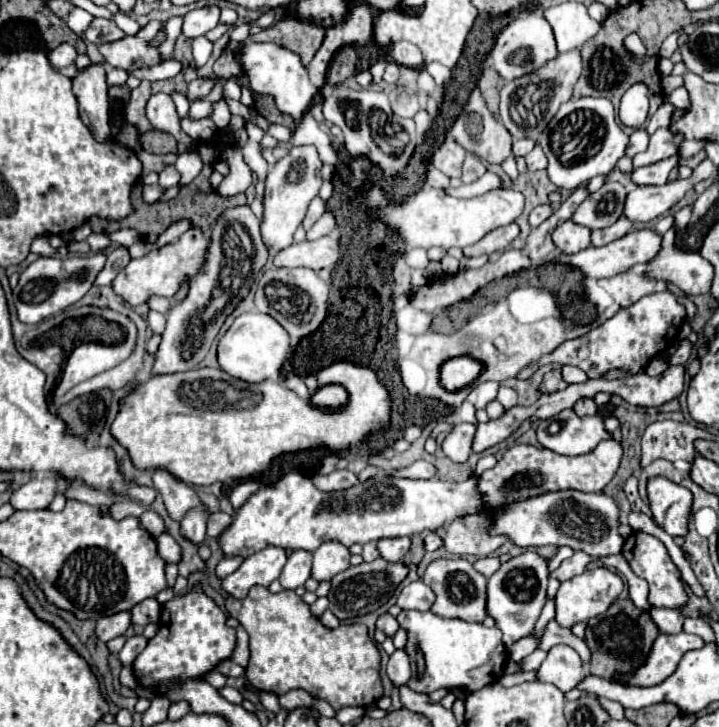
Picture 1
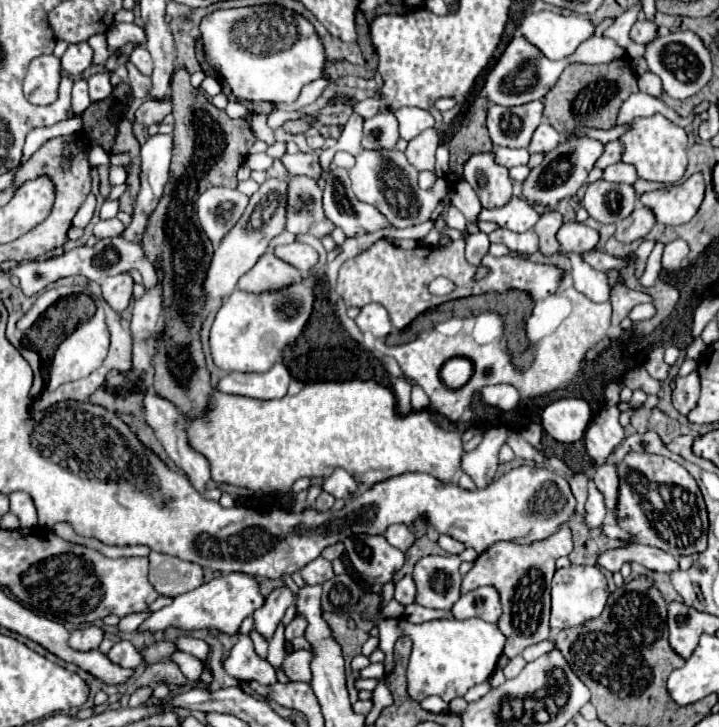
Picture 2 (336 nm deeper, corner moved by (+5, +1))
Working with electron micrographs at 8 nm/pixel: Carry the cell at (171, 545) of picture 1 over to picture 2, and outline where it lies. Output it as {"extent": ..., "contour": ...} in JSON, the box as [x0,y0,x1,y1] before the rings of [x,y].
{"extent":[149,552,203,598],"contour":[[[151,552],[149,560],[149,582],[161,596],[175,598],[197,588],[203,582],[203,570],[199,564],[159,552]]]}

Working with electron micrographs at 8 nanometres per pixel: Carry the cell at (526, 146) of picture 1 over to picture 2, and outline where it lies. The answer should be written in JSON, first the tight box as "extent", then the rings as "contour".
{"extent":[495,148,529,168],"contour":[[[495,148],[495,160],[505,168],[513,168],[519,164],[527,164],[529,152],[525,148]]]}

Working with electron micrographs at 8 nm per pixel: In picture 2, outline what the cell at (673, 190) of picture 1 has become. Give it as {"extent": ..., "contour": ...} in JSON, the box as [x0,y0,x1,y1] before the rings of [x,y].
{"extent":[639,174,703,226],"contour":[[[693,174],[683,184],[673,184],[671,190],[659,188],[653,192],[645,192],[639,196],[639,200],[655,214],[655,220],[659,224],[677,226],[689,222],[697,214],[703,202],[703,190],[703,176]]]}

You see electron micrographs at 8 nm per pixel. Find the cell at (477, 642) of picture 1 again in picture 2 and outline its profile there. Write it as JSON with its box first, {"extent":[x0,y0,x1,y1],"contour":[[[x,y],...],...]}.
{"extent":[379,618,505,702],"contour":[[[391,618],[379,620],[379,648],[385,652],[385,674],[389,676],[395,668],[395,654],[393,644],[401,634],[409,634],[413,640],[413,650],[407,668],[407,682],[409,682],[409,696],[417,702],[439,696],[445,702],[453,698],[465,696],[469,688],[489,680],[493,670],[497,668],[499,656],[503,654],[505,636],[497,624],[485,622],[481,618],[467,618],[467,620],[431,620],[423,624],[411,624],[407,618]]]}

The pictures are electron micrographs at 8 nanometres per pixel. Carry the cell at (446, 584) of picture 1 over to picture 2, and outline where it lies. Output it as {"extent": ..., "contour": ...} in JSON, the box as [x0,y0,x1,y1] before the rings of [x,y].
{"extent":[415,556,461,608],"contour":[[[425,556],[415,564],[417,604],[427,608],[451,608],[461,596],[459,556]]]}

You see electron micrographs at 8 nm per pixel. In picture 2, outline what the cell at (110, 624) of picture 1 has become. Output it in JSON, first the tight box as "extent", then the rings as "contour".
{"extent":[69,626,103,650],"contour":[[[89,626],[83,630],[73,630],[69,638],[69,646],[75,650],[95,650],[103,640],[103,630],[99,626]]]}

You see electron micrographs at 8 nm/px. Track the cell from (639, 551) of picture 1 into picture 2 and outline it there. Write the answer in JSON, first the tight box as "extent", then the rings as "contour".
{"extent":[593,464,619,516],"contour":[[[597,464],[593,466],[593,482],[597,490],[603,494],[605,508],[611,516],[617,514],[617,498],[619,498],[619,476],[617,468],[611,464]]]}

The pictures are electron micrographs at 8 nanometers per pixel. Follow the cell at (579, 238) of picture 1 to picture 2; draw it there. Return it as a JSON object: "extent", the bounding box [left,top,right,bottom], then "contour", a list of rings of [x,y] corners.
{"extent":[557,222,599,254],"contour":[[[565,222],[557,232],[557,240],[563,250],[583,254],[583,252],[589,252],[591,248],[595,248],[595,244],[599,242],[599,234],[597,234],[597,230],[581,224],[581,222]]]}

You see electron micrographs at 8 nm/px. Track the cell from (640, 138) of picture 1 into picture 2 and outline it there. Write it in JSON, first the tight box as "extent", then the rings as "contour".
{"extent":[597,140,623,168],"contour":[[[615,140],[615,142],[609,142],[605,144],[605,152],[603,156],[597,160],[597,168],[607,168],[611,164],[617,164],[623,156],[623,142],[621,140]]]}

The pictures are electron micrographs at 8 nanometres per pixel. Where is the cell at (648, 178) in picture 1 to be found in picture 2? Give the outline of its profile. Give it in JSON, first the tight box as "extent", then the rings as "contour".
{"extent":[603,162,637,184],"contour":[[[617,162],[609,168],[605,168],[603,172],[603,178],[609,180],[609,182],[623,182],[623,184],[635,184],[637,182],[637,170],[631,166],[631,164],[625,164],[625,162]]]}

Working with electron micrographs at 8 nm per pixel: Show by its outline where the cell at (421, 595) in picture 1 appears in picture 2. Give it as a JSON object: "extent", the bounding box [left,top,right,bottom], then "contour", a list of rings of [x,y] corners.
{"extent":[395,576,417,606],"contour":[[[403,576],[397,584],[395,584],[395,600],[403,606],[409,606],[415,602],[415,596],[417,596],[417,588],[415,588],[415,582],[411,576]]]}

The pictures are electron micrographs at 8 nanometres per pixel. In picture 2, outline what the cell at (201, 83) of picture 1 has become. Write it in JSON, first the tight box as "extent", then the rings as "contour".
{"extent":[135,96,173,126],"contour":[[[165,96],[161,100],[147,100],[143,102],[137,112],[135,112],[135,120],[143,122],[145,126],[151,126],[155,122],[161,122],[169,112],[173,110],[173,102],[171,96]]]}

